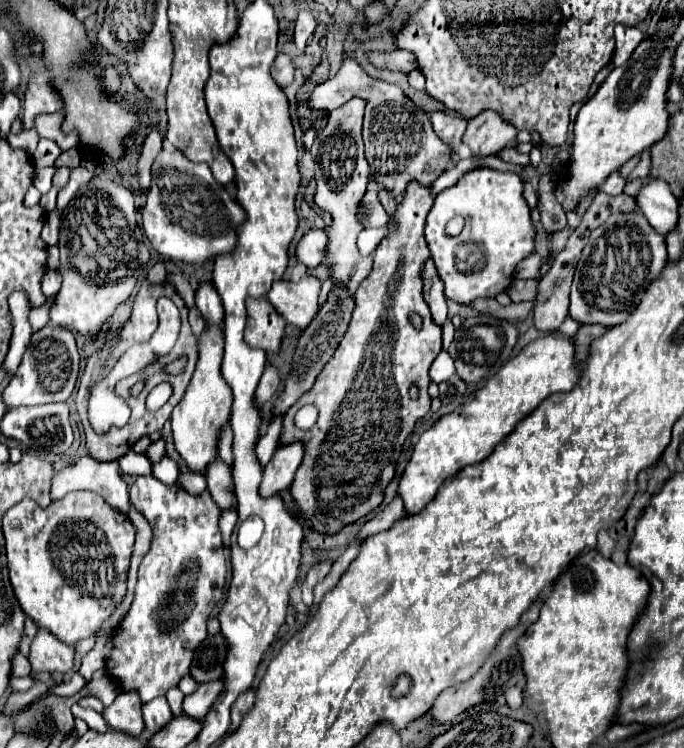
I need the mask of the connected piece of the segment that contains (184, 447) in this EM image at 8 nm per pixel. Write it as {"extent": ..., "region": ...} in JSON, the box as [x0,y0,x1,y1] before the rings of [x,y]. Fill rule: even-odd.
{"extent":[171,330,233,472],"region":[[[203,330],[199,340],[199,358],[193,372],[193,378],[187,386],[187,392],[183,400],[175,406],[171,414],[171,426],[173,426],[173,442],[175,450],[181,454],[181,458],[189,464],[193,472],[205,472],[207,464],[217,458],[217,440],[221,428],[231,418],[231,404],[233,394],[227,386],[225,378],[221,376],[221,358],[223,358],[223,330]]]}

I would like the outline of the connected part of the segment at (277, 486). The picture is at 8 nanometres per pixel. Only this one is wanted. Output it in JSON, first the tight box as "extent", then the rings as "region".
{"extent":[259,442,303,498],"region":[[[293,442],[289,446],[279,446],[263,470],[259,494],[263,498],[267,498],[271,494],[279,494],[279,492],[287,490],[293,482],[295,470],[299,468],[301,460],[303,460],[303,444],[301,442]]]}

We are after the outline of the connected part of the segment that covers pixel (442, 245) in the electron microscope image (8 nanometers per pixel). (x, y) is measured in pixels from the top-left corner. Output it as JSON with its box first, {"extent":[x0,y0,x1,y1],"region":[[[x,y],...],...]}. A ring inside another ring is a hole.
{"extent":[425,168,535,304],"region":[[[475,168],[475,170],[467,172],[463,178],[457,180],[457,184],[443,190],[435,198],[433,208],[427,216],[425,238],[427,238],[427,244],[431,248],[437,272],[445,282],[447,298],[451,298],[459,304],[469,304],[475,298],[481,298],[481,296],[493,298],[499,292],[507,290],[507,286],[513,280],[515,266],[533,252],[533,244],[535,244],[535,230],[533,230],[533,224],[531,224],[529,206],[523,198],[521,178],[515,172],[499,172],[499,170],[493,170],[493,168]],[[453,216],[463,216],[465,228],[459,236],[449,238],[449,236],[445,236],[445,224]]]}

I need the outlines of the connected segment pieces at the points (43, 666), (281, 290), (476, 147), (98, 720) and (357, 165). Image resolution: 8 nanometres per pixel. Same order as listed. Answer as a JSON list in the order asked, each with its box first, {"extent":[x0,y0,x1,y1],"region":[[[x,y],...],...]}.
[{"extent":[29,630,73,672],"region":[[[41,630],[31,642],[29,650],[29,664],[35,672],[69,672],[73,666],[73,646],[67,646],[59,638],[55,638],[51,632]]]},{"extent":[267,276,321,328],"region":[[[303,276],[299,282],[279,280],[271,286],[267,300],[293,326],[307,328],[317,314],[321,282],[313,276]]]},{"extent":[463,110,517,156],"region":[[[485,110],[467,122],[463,144],[469,146],[475,156],[491,156],[497,154],[507,144],[515,142],[515,136],[517,136],[515,126],[505,122],[493,110]]]},{"extent":[73,704,109,732],"region":[[[75,704],[75,706],[73,706],[73,716],[75,716],[75,718],[83,718],[83,720],[89,724],[89,728],[95,730],[95,732],[107,732],[107,730],[109,730],[109,726],[107,726],[107,722],[103,720],[103,716],[101,716],[99,712],[91,710],[91,708],[81,708],[79,704]]]},{"extent":[311,98,373,294],"region":[[[353,98],[341,108],[333,110],[329,114],[329,122],[325,130],[321,130],[315,138],[315,144],[311,148],[311,156],[315,160],[315,204],[329,212],[333,222],[327,228],[329,244],[327,244],[327,254],[325,254],[325,266],[327,274],[333,282],[335,288],[345,288],[355,294],[357,286],[367,278],[373,266],[371,256],[361,256],[357,250],[357,236],[363,230],[363,224],[359,220],[359,204],[361,198],[367,190],[369,182],[369,164],[363,154],[363,140],[361,140],[361,124],[363,124],[363,112],[365,112],[365,102],[361,98]]]}]

